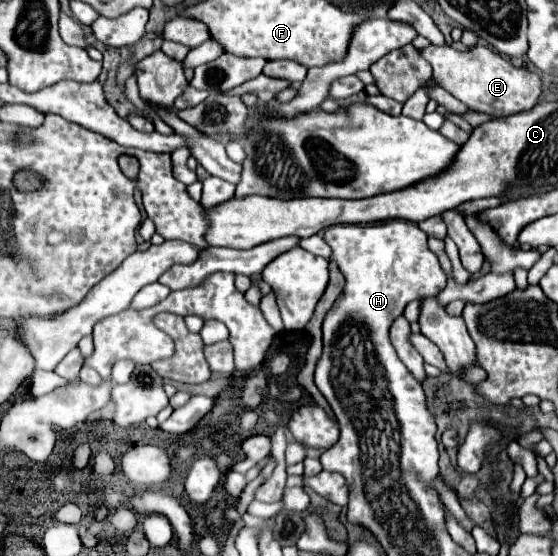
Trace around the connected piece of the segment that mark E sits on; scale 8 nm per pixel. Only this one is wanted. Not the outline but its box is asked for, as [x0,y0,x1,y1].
[420,45,542,117]

